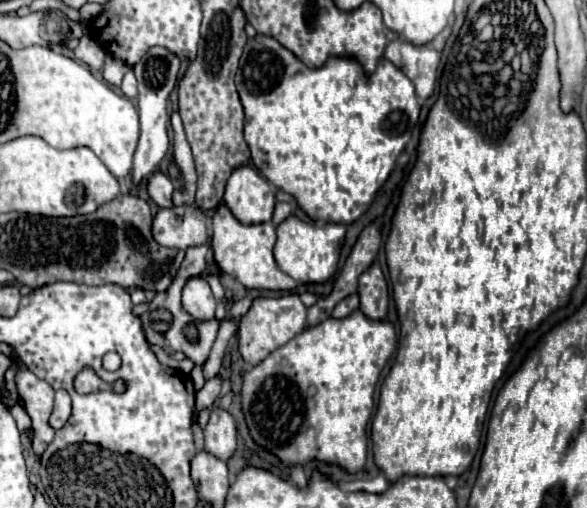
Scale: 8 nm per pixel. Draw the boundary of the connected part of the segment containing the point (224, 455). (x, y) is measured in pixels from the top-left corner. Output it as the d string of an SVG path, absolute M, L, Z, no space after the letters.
M212 408L204 436L206 436L204 450L216 456L218 460L228 462L236 452L236 424L226 410Z

